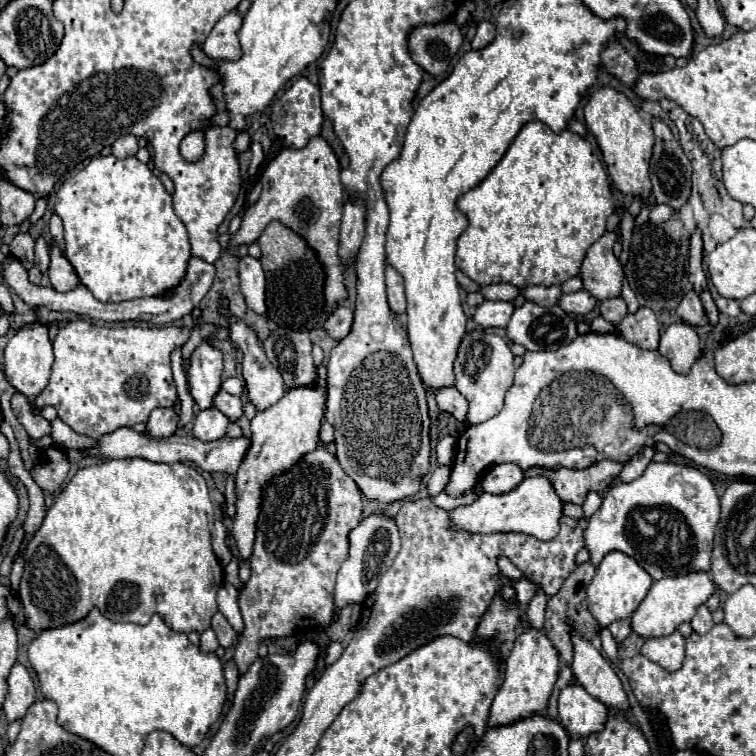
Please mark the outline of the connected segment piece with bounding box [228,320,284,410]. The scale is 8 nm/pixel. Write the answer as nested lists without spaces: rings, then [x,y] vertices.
[[[236,320],[230,324],[228,336],[242,350],[242,377],[250,402],[256,410],[276,404],[276,400],[284,396],[284,380],[278,368],[266,358],[256,332],[244,320]]]

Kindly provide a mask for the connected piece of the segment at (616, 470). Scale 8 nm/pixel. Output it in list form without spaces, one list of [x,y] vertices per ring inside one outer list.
[[[602,460],[584,470],[570,470],[570,468],[546,470],[546,468],[534,466],[534,468],[528,468],[524,474],[526,476],[538,476],[538,474],[548,476],[548,480],[552,480],[552,484],[556,488],[556,494],[564,502],[582,506],[582,502],[590,490],[604,496],[604,492],[610,488],[610,484],[620,476],[622,468],[624,468],[624,464],[620,464],[620,462]]]

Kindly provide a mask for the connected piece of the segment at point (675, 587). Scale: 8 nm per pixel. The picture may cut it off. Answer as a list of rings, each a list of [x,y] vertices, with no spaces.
[[[692,572],[688,576],[656,580],[652,584],[652,588],[648,590],[648,596],[642,600],[642,604],[630,616],[632,630],[638,636],[642,636],[644,640],[670,636],[682,622],[690,622],[692,620],[692,616],[696,614],[696,608],[700,604],[704,604],[714,594],[714,590],[716,590],[716,586],[710,580],[708,572]]]

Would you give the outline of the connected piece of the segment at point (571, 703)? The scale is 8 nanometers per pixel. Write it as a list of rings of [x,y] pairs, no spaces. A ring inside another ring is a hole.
[[[570,684],[560,692],[558,718],[570,736],[586,738],[604,728],[608,708],[600,700],[592,698],[580,684]]]

